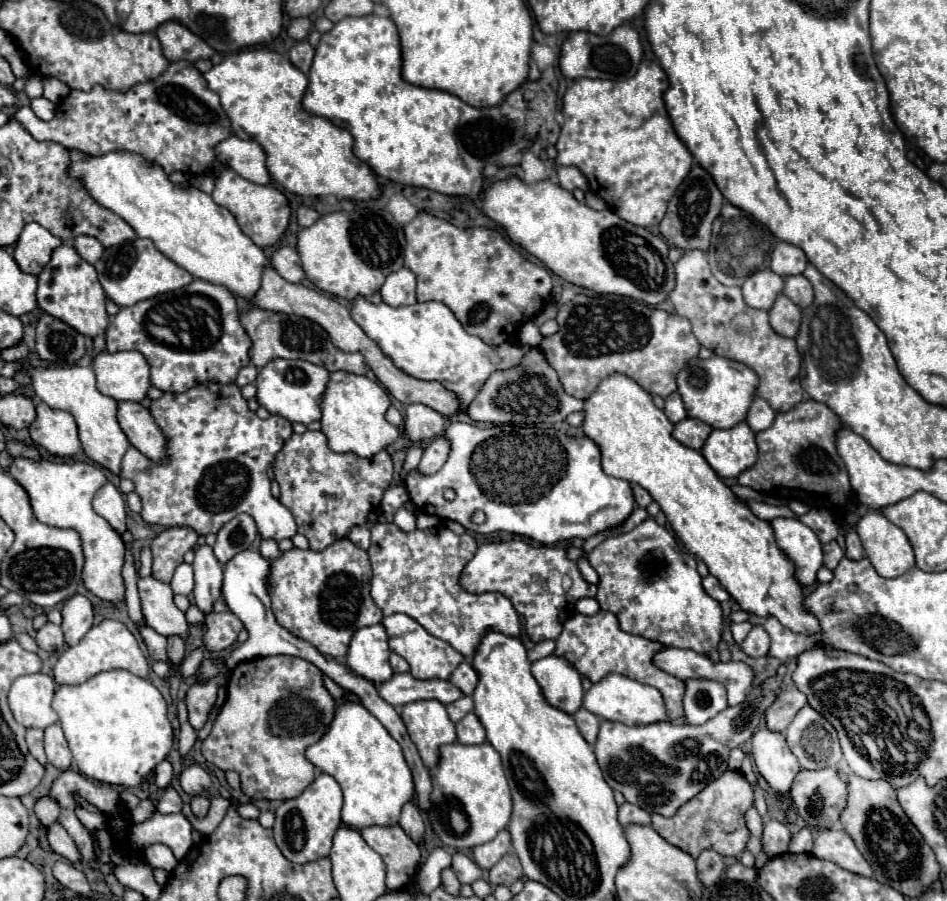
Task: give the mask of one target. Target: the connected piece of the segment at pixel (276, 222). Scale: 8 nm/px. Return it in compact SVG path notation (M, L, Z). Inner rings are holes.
M226 169L216 177L212 199L218 205L226 207L236 217L240 229L262 249L276 245L286 235L286 227L290 221L290 205L284 193L272 185L256 185L240 177L236 171Z

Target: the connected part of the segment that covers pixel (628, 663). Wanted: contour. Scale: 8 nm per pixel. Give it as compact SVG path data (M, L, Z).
M598 611L596 615L580 615L576 613L574 617L570 617L564 623L564 629L560 633L560 637L556 639L556 649L554 655L562 657L566 661L570 661L576 671L584 677L588 677L592 683L602 681L606 675L618 673L624 677L630 677L634 681L640 681L644 685L652 685L656 687L664 701L666 701L666 709L670 719L680 719L682 713L682 697L684 697L684 681L676 679L672 675L666 675L664 671L660 671L658 667L654 667L652 663L652 655L662 649L660 643L652 643L644 637L638 635L630 635L624 633L618 625L616 615L612 615L610 611Z

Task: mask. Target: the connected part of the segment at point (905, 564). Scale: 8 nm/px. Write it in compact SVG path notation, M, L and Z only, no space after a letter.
M866 513L856 525L856 533L878 575L896 577L914 567L914 551L906 533L882 513Z

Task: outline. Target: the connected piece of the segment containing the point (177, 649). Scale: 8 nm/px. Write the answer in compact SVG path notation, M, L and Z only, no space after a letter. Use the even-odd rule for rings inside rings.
M168 637L168 659L172 665L180 665L186 655L184 641L180 637Z

